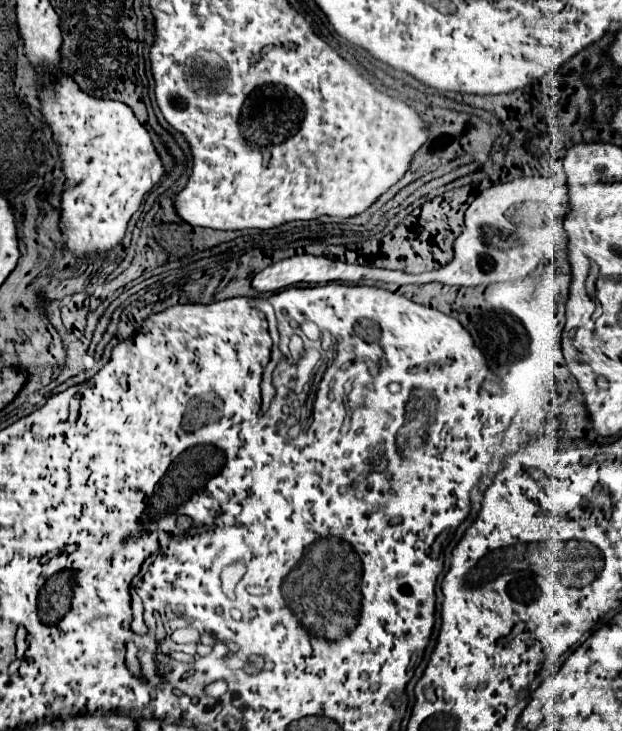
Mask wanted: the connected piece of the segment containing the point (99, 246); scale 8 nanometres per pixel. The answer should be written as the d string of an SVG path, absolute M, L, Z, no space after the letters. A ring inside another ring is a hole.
M63 78L53 86L43 86L39 92L39 100L43 116L53 130L53 140L57 144L63 172L67 178L61 196L61 230L65 236L65 246L73 252L75 258L91 252L111 250L121 242L123 234L127 232L127 224L141 206L143 196L165 174L163 164L149 138L149 132L143 124L139 124L129 106L125 106L123 102L89 96L81 92L71 78Z

